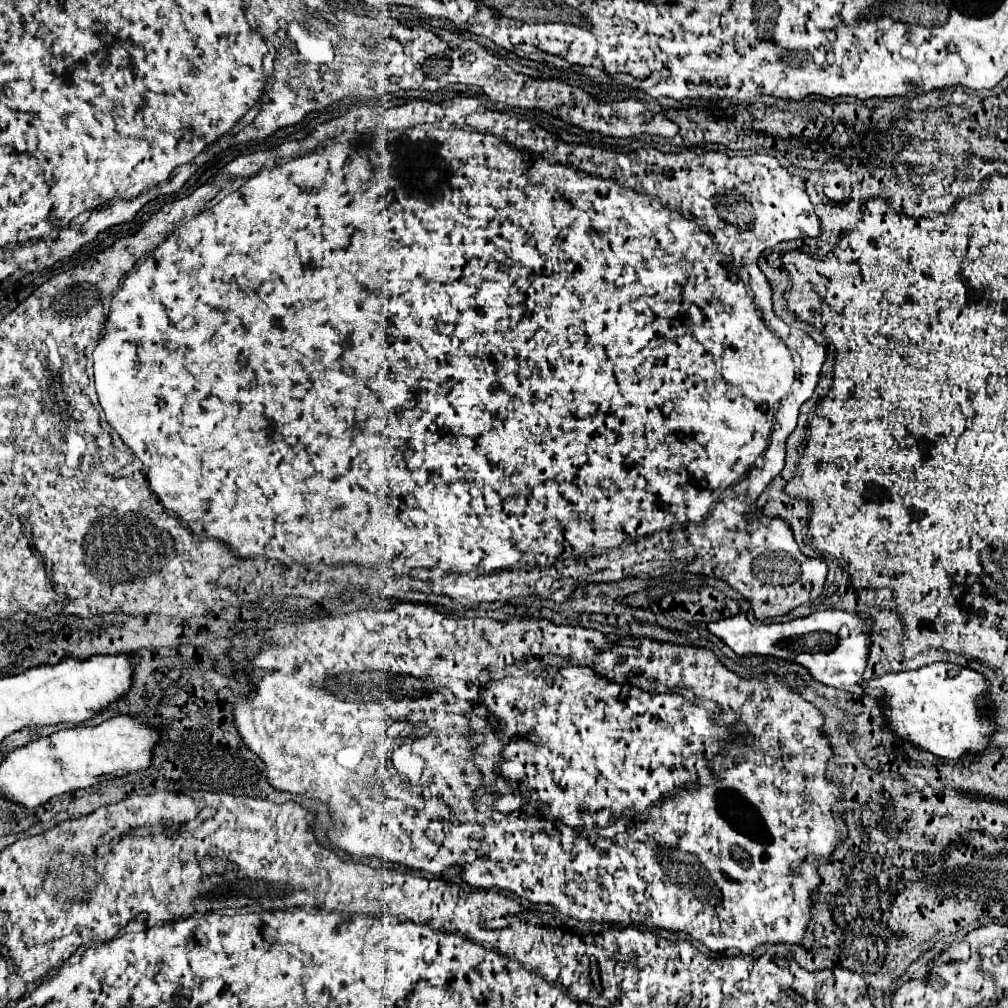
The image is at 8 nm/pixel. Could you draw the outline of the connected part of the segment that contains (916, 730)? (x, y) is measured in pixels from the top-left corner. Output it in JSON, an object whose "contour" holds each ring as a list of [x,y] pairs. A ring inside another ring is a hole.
{"contour":[[[933,663],[917,671],[881,675],[865,683],[865,687],[879,687],[885,691],[883,713],[889,727],[899,737],[907,737],[913,745],[943,759],[981,755],[991,745],[991,737],[997,731],[991,685],[973,669],[953,663]]]}

